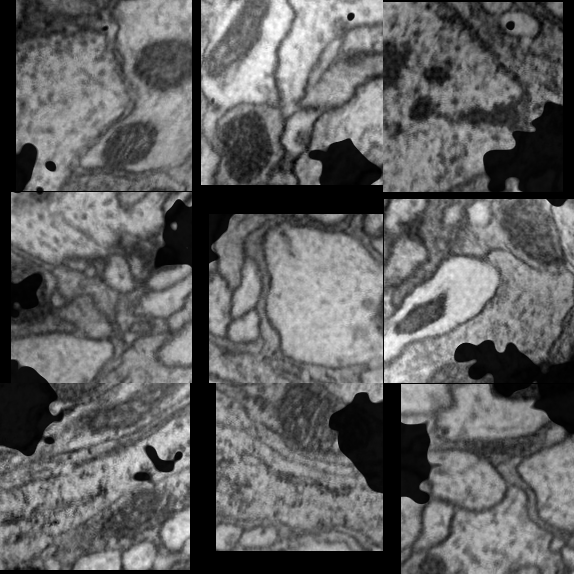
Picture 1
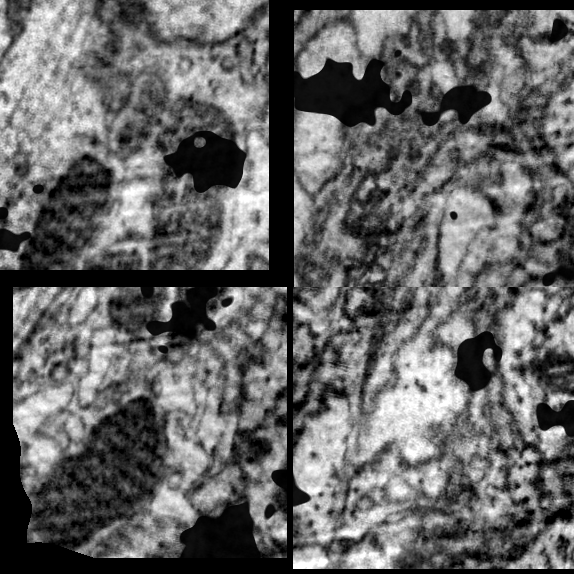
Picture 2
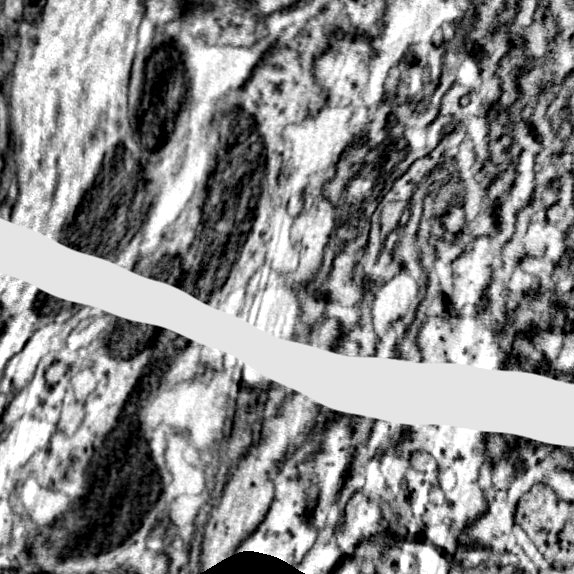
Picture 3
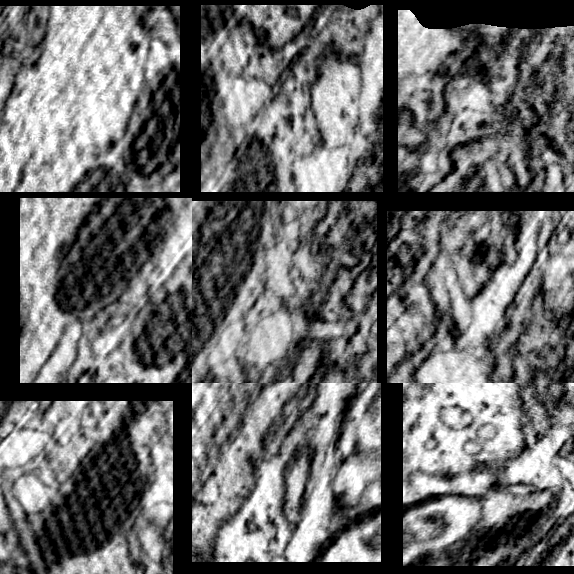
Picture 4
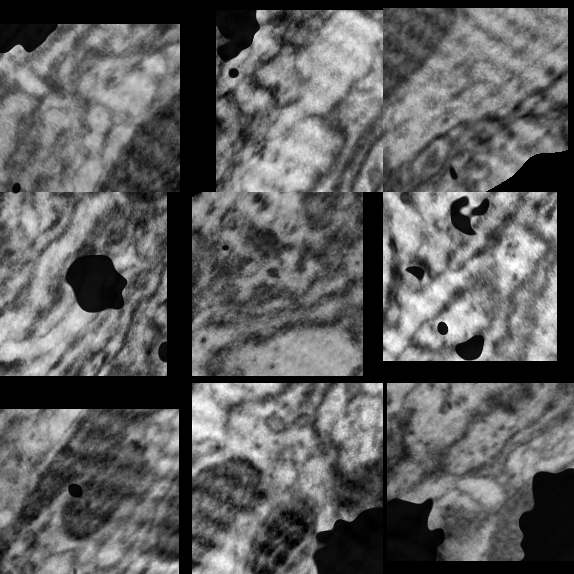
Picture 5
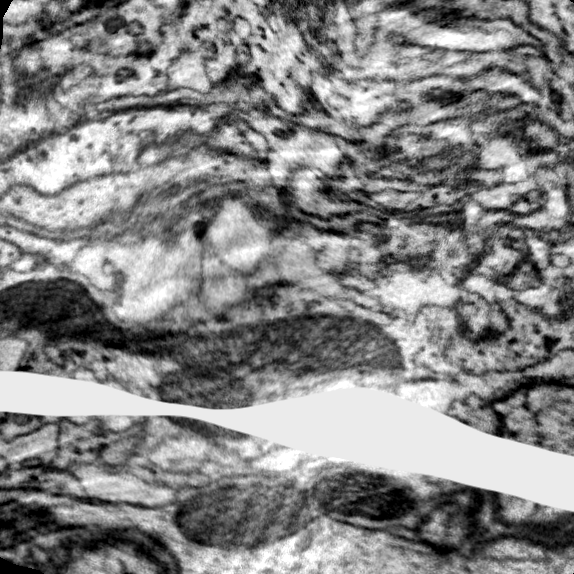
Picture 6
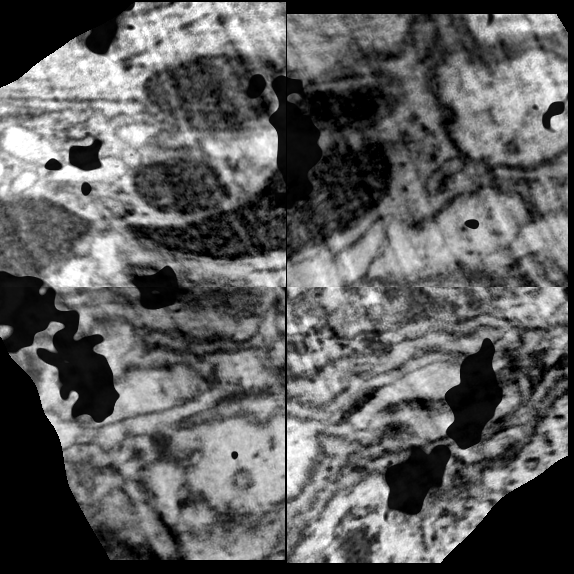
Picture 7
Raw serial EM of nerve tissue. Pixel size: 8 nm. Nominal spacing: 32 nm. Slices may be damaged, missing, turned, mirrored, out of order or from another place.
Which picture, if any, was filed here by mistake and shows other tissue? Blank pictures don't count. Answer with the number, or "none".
1

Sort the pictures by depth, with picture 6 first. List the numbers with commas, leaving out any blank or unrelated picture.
6, 3, 4, 5, 7, 2

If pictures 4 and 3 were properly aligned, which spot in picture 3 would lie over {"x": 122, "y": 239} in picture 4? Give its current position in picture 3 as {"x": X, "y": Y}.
{"x": 112, "y": 218}

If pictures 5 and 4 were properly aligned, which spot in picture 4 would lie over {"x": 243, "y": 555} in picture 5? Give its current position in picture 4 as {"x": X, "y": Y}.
{"x": 163, "y": 184}

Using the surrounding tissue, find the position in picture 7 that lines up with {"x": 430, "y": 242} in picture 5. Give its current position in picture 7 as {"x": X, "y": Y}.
{"x": 173, "y": 457}

